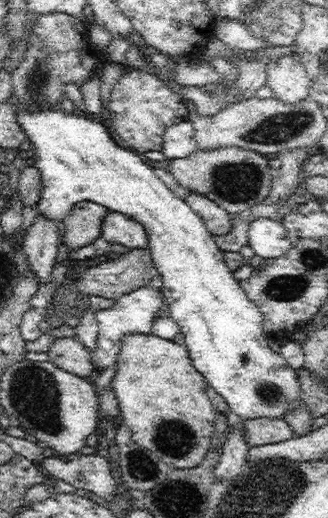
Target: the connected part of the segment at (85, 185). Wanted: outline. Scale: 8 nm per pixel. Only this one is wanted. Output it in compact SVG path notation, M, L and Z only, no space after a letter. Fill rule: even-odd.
M52 108L52 110L40 110L40 112L20 110L20 112L18 112L18 123L20 123L22 130L25 131L27 140L30 140L30 142L34 144L36 156L34 164L40 171L43 182L42 194L35 207L38 213L42 213L42 215L46 215L46 218L54 219L54 221L63 222L64 218L69 215L69 212L73 209L76 202L90 201L106 206L110 211L127 214L135 221L138 221L141 225L144 225L146 234L148 235L148 248L151 250L154 265L158 269L159 274L163 276L163 287L160 291L165 297L165 301L169 304L170 316L177 322L181 329L181 333L185 336L185 345L188 349L190 358L192 358L192 364L196 366L196 370L198 370L198 372L202 372L202 374L204 374L204 378L207 380L207 383L214 387L214 390L216 390L216 392L226 400L228 408L230 408L234 414L238 414L242 421L262 417L283 419L286 411L297 407L300 403L304 403L307 407L297 371L288 365L280 353L272 351L272 348L268 346L270 337L263 329L263 314L247 297L246 291L240 286L239 280L234 278L234 275L232 275L232 270L230 270L226 265L223 251L218 248L218 245L214 240L215 236L210 232L210 230L208 230L208 228L206 228L205 222L202 222L202 219L186 204L186 201L178 198L178 196L176 196L172 190L168 189L164 182L156 176L154 169L146 163L145 158L141 154L132 148L128 149L120 147L120 145L110 137L108 130L106 130L106 126L102 126L102 124L98 122L97 118L94 118L87 113L75 111L71 114L66 114L66 112L63 112L63 110L59 108L56 108L56 110L55 108Z

